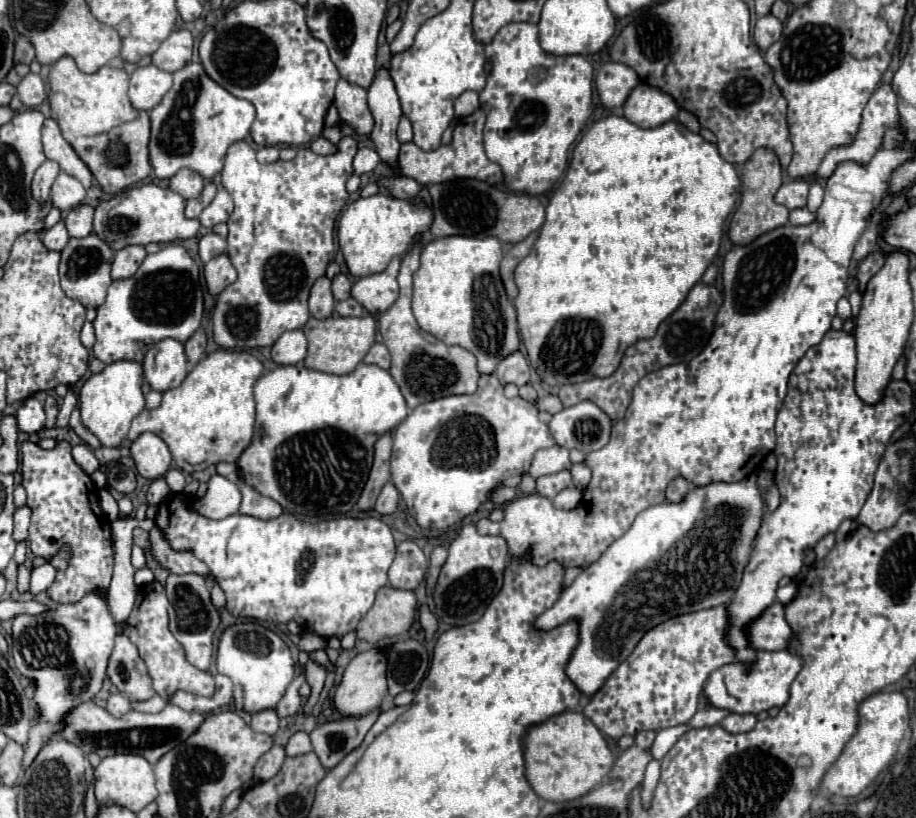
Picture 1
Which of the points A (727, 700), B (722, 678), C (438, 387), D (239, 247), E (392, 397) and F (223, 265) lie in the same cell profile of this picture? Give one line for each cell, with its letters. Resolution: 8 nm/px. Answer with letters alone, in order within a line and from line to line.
A B
C
D
E
F

